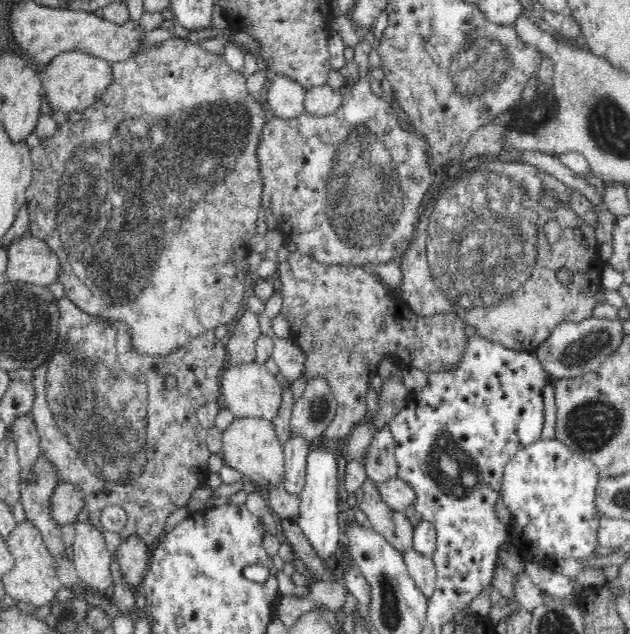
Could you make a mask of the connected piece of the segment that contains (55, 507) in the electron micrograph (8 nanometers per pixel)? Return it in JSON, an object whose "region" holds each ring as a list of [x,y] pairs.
{"region":[[[61,481],[52,495],[52,516],[59,525],[74,523],[87,506],[84,490],[72,482]]]}

